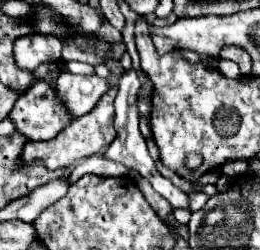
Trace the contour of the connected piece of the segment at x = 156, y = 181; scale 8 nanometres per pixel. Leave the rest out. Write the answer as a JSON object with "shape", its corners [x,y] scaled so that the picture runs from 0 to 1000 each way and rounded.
{"shape":[[[515,272],[485,280],[454,328],[454,384],[446,384],[446,480],[438,480],[438,512],[454,528],[446,560],[408,592],[400,608],[400,632],[408,640],[438,640],[438,648],[462,648],[477,656],[485,672],[500,680],[523,680],[538,688],[669,832],[723,832],[723,792],[700,760],[685,760],[646,712],[631,712],[608,680],[600,680],[600,656],[592,640],[569,624],[569,592],[562,592],[562,560],[546,552],[538,520],[531,520],[531,424],[523,424],[523,400],[531,400],[531,352],[538,352],[538,320],[531,320],[531,288]]]}

